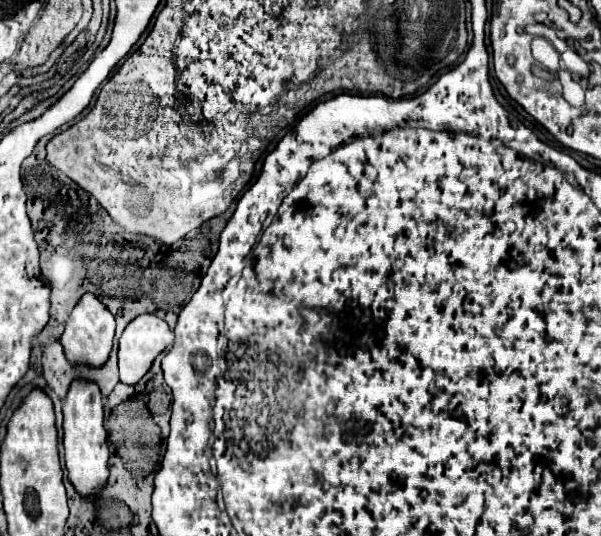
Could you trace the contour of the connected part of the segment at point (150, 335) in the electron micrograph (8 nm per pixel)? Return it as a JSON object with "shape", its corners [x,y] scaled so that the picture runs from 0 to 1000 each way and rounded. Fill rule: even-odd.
{"shape":[[[231,588],[198,632],[198,700],[211,718],[228,715],[258,666],[288,644],[288,618],[261,588]]]}

